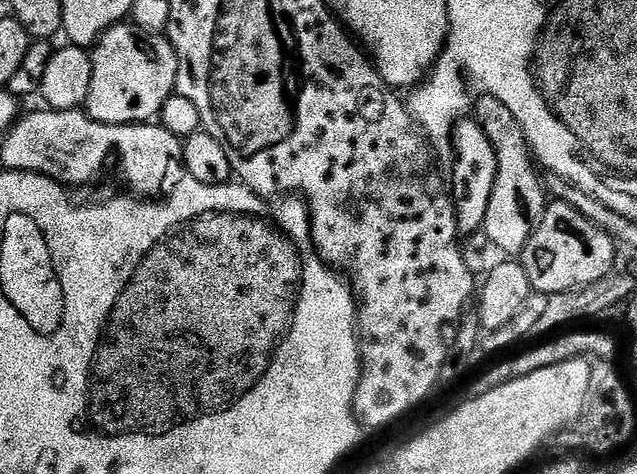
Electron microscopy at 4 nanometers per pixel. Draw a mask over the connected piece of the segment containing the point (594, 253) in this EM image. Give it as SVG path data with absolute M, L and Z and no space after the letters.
M553 199L546 204L541 222L531 239L527 239L519 260L523 271L527 271L527 279L531 279L534 293L562 293L610 276L617 261L617 249L618 242L607 231L595 227L575 207Z

